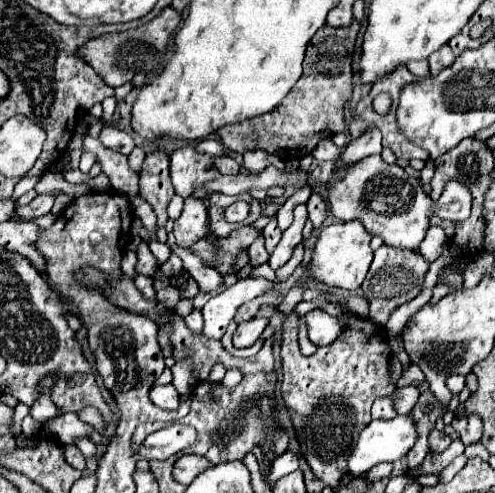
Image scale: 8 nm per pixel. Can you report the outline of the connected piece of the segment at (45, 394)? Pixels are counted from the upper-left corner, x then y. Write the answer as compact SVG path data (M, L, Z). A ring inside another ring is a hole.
M44 378L44 380L40 382L42 394L40 394L40 398L34 402L34 406L30 408L30 416L32 416L34 420L38 420L38 422L46 422L46 420L50 420L50 418L54 418L54 416L60 414L60 410L56 408L56 404L50 400L52 382L54 382L54 378Z

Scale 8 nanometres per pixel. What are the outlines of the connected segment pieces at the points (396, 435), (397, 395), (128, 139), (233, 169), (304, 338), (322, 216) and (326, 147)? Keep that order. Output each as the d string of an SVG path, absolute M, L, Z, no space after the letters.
M396 416L394 420L374 420L360 432L358 442L354 444L354 448L348 456L346 474L348 476L360 476L380 462L392 462L394 464L396 460L406 456L406 452L414 446L414 442L416 442L416 424L412 422L410 416Z
M413 385L397 387L393 393L394 408L397 414L409 414L416 405L419 395L419 390Z
M104 126L102 132L100 132L100 142L110 148L110 150L118 150L122 154L130 154L134 150L134 142L132 142L132 136L114 128L114 126Z
M222 156L222 158L216 158L216 168L220 170L220 174L238 174L240 166L236 160L232 160L230 156Z
M300 316L300 322L298 322L298 344L300 344L300 352L302 356L312 356L318 346L310 342L308 334L306 334L306 324L304 324L304 316Z
M314 192L314 194L308 198L306 208L308 208L308 216L310 216L314 228L318 228L318 226L326 220L326 202L322 200L320 194Z
M330 138L320 140L320 144L314 148L312 154L314 154L316 160L334 160L334 162L338 162L338 158L340 158L340 150L332 144Z

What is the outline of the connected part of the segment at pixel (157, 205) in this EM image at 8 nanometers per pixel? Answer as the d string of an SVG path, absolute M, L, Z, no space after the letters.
M154 152L146 156L140 172L140 196L144 196L150 202L158 216L156 230L164 228L168 220L166 204L174 196L174 188L168 174L168 156L164 152Z

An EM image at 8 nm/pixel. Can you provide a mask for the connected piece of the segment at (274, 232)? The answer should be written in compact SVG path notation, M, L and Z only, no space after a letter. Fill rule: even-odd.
M271 220L263 229L263 234L265 238L265 247L270 255L282 237L282 232L278 228L277 220Z

